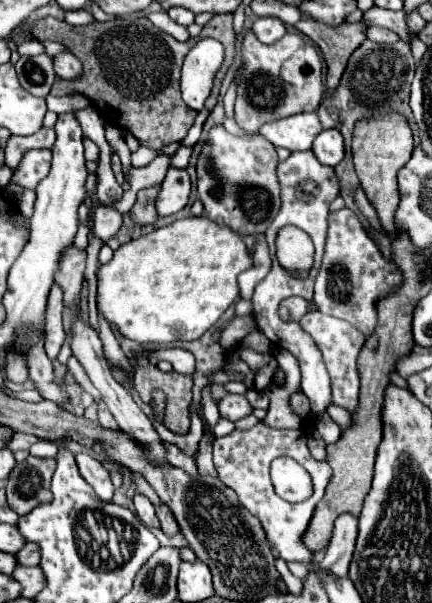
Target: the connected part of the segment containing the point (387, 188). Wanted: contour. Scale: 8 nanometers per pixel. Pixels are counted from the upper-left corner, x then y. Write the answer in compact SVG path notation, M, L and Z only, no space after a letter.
M383 116L377 120L361 120L355 126L353 132L353 164L355 164L355 172L359 176L361 188L367 196L367 200L371 202L371 206L377 212L379 224L383 228L383 232L387 232L389 236L395 236L395 208L399 206L399 190L397 190L397 172L407 164L407 160L411 158L413 152L413 134L409 124L397 116Z

